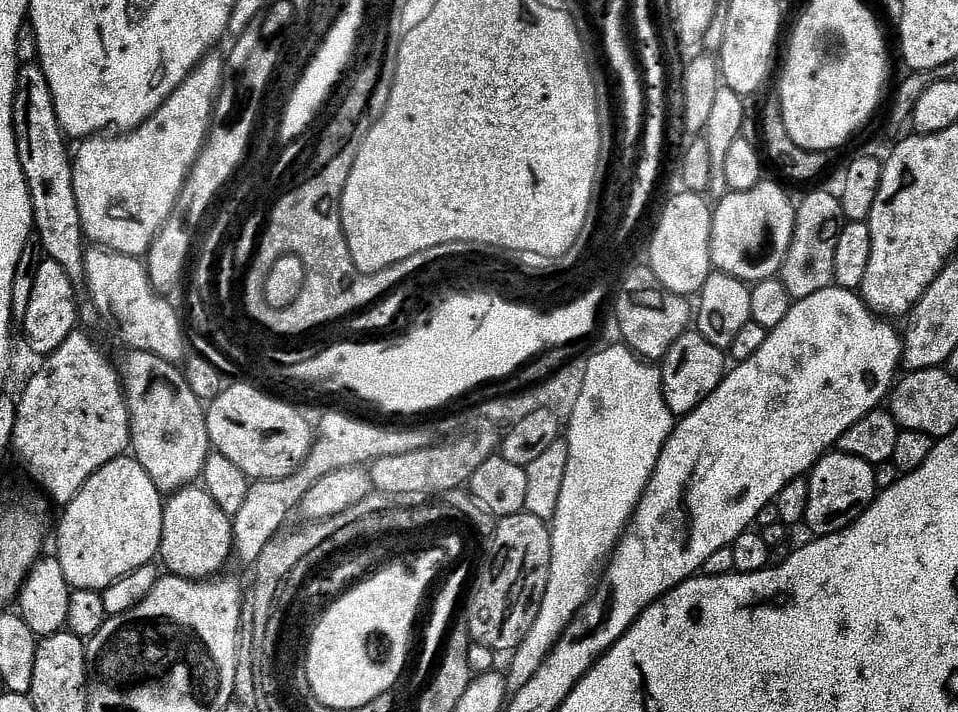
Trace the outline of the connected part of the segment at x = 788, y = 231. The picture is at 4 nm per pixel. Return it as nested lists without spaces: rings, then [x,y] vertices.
[[[762,182],[754,190],[729,191],[712,213],[712,266],[745,282],[771,280],[779,273],[796,226],[796,204],[776,184]]]

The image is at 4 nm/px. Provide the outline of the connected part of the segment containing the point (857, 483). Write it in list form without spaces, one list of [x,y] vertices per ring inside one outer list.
[[[833,450],[812,468],[808,481],[808,505],[803,523],[812,534],[829,536],[850,526],[867,510],[878,495],[877,469],[862,458]]]

